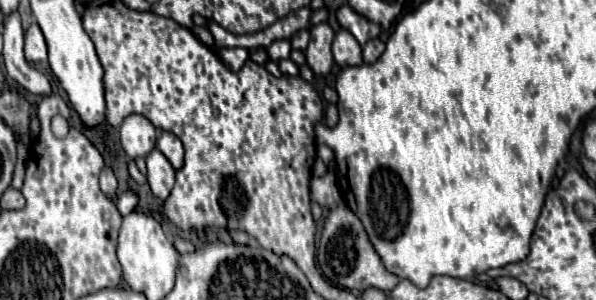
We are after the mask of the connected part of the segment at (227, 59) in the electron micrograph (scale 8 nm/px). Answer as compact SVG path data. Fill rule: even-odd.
M234 47L234 49L220 49L220 59L224 59L224 65L232 71L238 71L244 61L248 59L248 49L242 49L242 47Z

